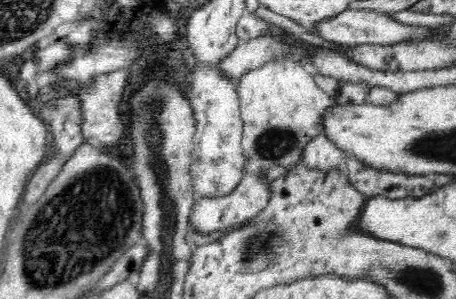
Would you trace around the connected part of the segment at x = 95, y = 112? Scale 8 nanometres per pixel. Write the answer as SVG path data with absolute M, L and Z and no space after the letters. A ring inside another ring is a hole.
M116 70L108 73L98 74L93 82L82 84L75 89L81 105L81 122L79 128L83 135L84 143L102 147L114 147L122 137L124 129L128 129L128 123L124 121L122 105L126 101L124 93L128 91L130 83L130 71Z

